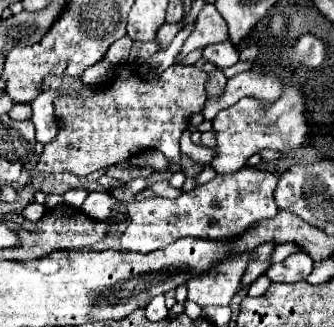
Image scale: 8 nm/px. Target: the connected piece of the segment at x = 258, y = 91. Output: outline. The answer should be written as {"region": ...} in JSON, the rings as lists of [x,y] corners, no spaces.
{"region":[[[238,73],[232,79],[228,79],[228,85],[224,93],[218,99],[208,99],[202,115],[204,119],[214,119],[218,111],[238,103],[242,97],[256,97],[264,103],[272,103],[280,97],[282,85],[274,75],[258,75],[258,73]]]}

